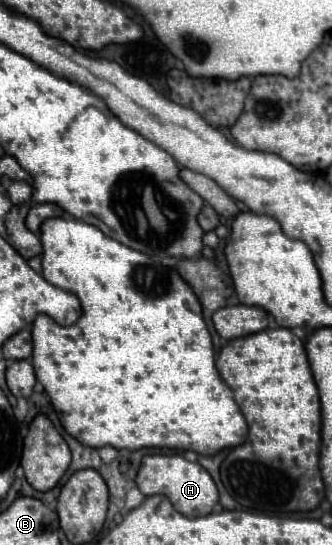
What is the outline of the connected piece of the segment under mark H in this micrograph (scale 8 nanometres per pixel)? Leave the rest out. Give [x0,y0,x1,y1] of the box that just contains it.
[136,454,218,516]

